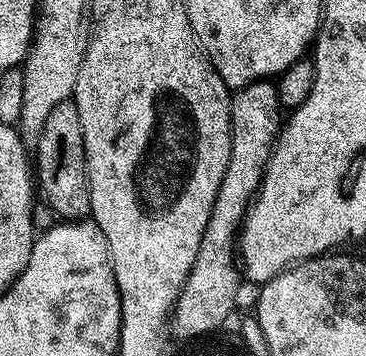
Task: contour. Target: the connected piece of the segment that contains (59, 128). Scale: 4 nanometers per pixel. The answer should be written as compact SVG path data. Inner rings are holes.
M71 100L58 103L50 111L42 131L34 142L34 169L38 174L38 189L44 192L47 208L65 221L82 221L91 214L88 171L84 167L84 140L78 111Z

